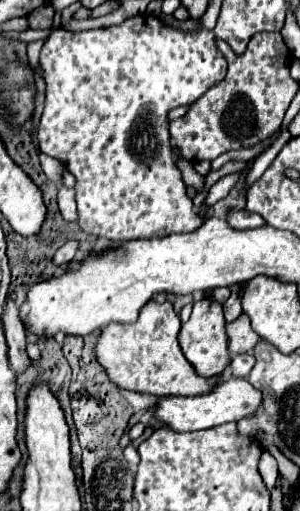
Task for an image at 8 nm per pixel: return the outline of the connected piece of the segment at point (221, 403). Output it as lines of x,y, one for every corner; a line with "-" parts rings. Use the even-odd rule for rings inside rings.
227,366
223,371
218,386
210,394
202,396
164,396
158,398
154,404
154,416
160,424
168,424
176,432
190,432
190,430
204,430
214,428
226,422
238,422
246,416
252,416
256,408
262,404
262,394
244,378
235,378

